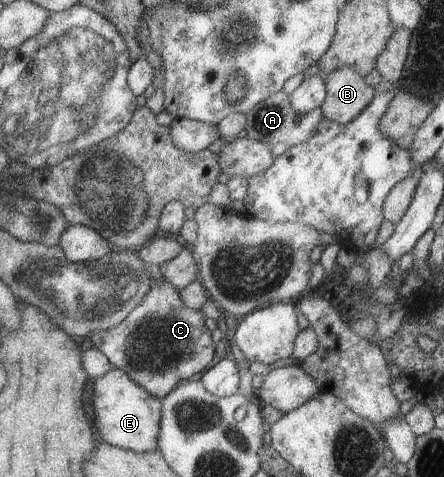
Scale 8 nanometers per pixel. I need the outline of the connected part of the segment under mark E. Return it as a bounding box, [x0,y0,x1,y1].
[94,367,162,453]

